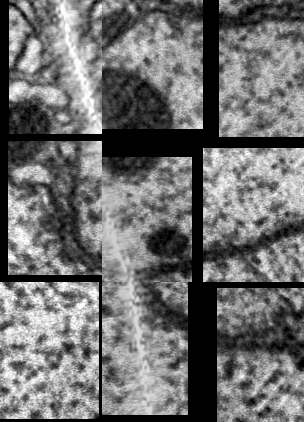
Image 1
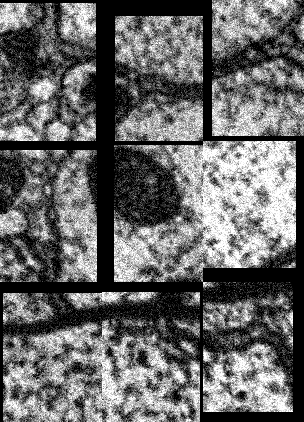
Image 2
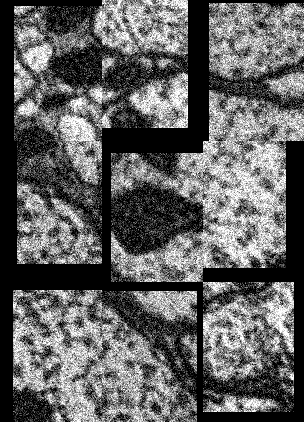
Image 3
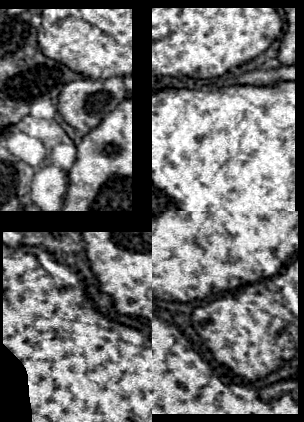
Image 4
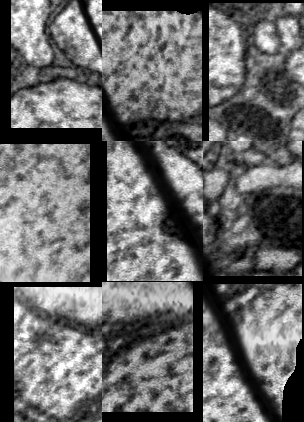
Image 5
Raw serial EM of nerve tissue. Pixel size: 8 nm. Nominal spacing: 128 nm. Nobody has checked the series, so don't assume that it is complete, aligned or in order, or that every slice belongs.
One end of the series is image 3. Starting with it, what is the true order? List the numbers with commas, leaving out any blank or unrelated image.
3, 4, 5, 2, 1

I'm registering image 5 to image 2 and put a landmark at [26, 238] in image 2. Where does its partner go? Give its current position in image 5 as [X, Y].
[248, 271]

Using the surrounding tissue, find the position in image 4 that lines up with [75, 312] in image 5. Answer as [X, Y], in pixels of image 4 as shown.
[237, 270]

